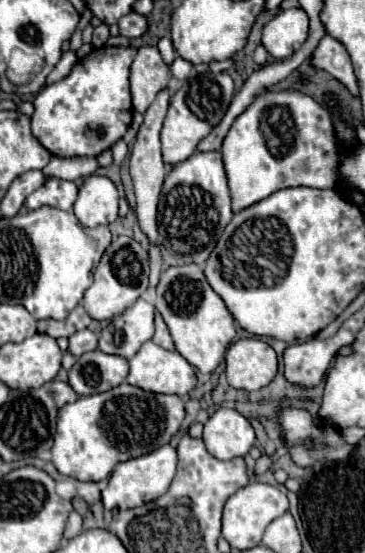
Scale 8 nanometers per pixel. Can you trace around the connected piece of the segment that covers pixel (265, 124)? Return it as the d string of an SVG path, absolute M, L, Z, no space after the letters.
M298 89L262 91L232 123L222 143L234 213L286 187L336 187L336 173L340 165L338 145L332 115L310 95Z

